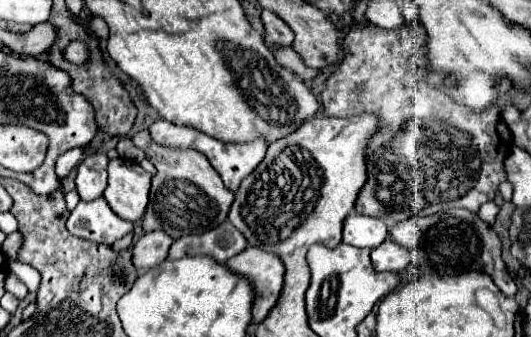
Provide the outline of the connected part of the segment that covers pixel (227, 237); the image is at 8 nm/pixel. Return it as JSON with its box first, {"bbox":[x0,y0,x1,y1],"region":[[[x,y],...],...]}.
{"bbox":[168,221,246,263],"region":[[[224,221],[216,229],[210,229],[206,233],[186,235],[172,243],[168,251],[168,259],[180,259],[184,255],[206,255],[216,259],[218,263],[224,263],[226,259],[234,257],[246,247],[246,239],[230,221]]]}

